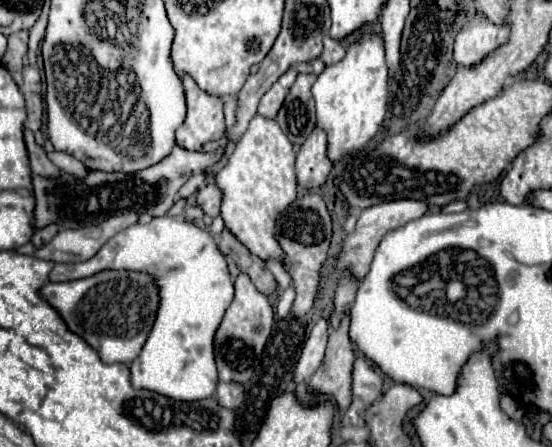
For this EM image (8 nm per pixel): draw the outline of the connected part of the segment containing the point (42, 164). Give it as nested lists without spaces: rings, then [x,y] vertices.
[[[25,128],[25,146],[27,146],[27,152],[29,152],[29,166],[31,166],[33,174],[47,176],[47,178],[59,176],[59,168],[47,158],[45,150],[41,146],[37,146],[33,132],[27,130],[27,128]]]

